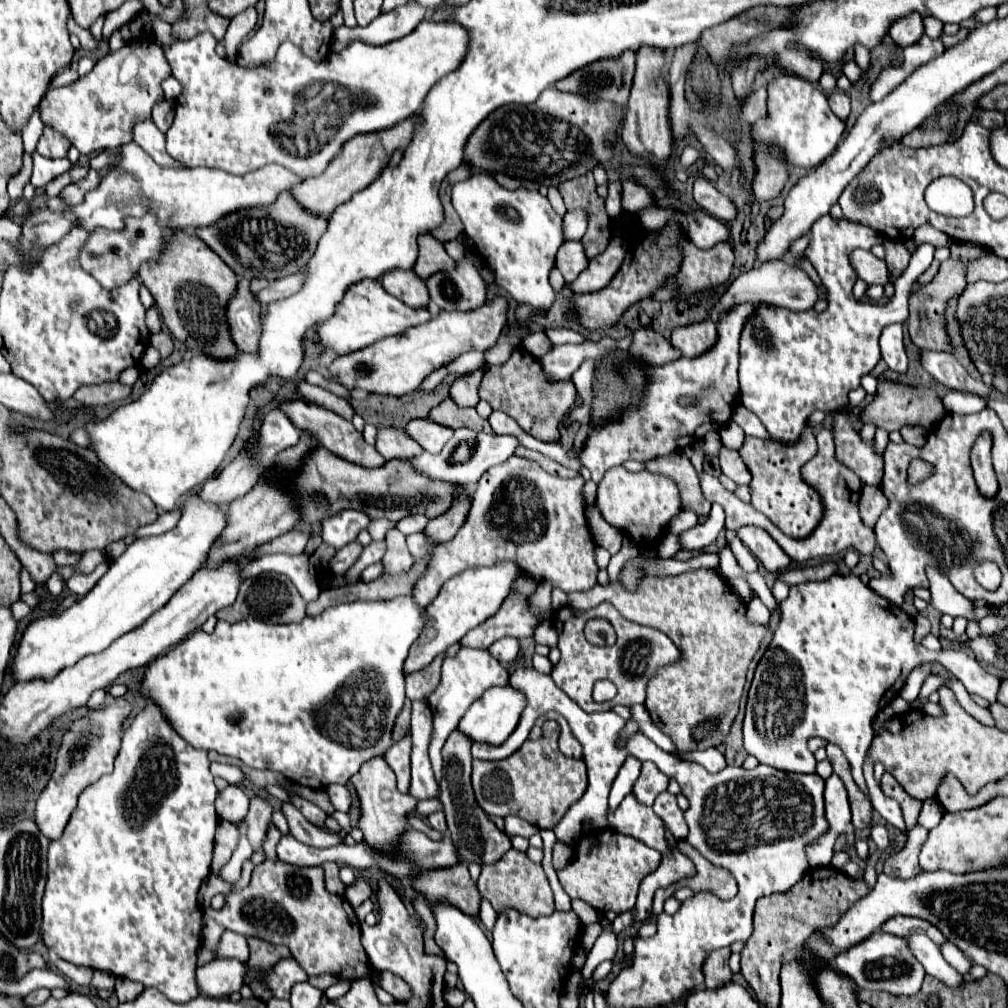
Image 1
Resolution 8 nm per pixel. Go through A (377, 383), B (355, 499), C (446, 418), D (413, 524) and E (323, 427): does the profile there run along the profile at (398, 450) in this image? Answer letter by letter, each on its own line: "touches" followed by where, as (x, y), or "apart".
A: apart
B: touches (397, 458)
C: apart
D: apart
E: touches (380, 454)

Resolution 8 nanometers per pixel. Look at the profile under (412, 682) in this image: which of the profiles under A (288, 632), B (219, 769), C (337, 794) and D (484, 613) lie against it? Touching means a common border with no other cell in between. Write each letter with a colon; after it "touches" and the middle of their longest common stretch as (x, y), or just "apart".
A: touches (404, 686)
B: apart
C: apart
D: touches (424, 666)

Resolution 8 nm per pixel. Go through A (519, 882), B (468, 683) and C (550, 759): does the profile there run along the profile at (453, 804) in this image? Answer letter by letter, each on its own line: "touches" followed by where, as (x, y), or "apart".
A: touches (496, 860)
B: touches (442, 756)
C: touches (474, 792)

